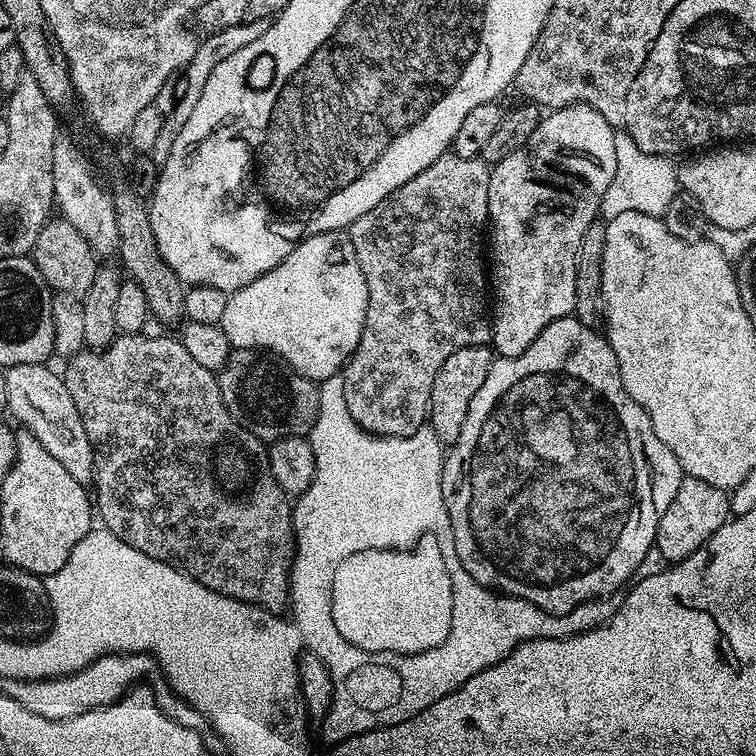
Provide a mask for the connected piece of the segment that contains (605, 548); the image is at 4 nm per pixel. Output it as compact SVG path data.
M575 315L563 316L558 318L558 322L550 322L550 326L546 326L546 330L542 330L542 334L538 334L538 338L534 338L534 342L530 342L522 354L493 359L490 374L486 374L486 382L482 382L478 394L474 394L470 402L462 430L464 432L458 434L455 445L447 449L442 470L442 494L450 514L458 558L483 588L534 602L534 606L555 616L566 614L587 600L611 597L639 573L641 562L656 543L660 513L666 510L666 506L670 506L670 502L674 502L674 494L678 494L678 486L685 477L670 446L666 446L658 434L654 434L646 410L642 410L642 406L638 406L638 402L626 394L614 350L607 339L597 329L586 327Z

